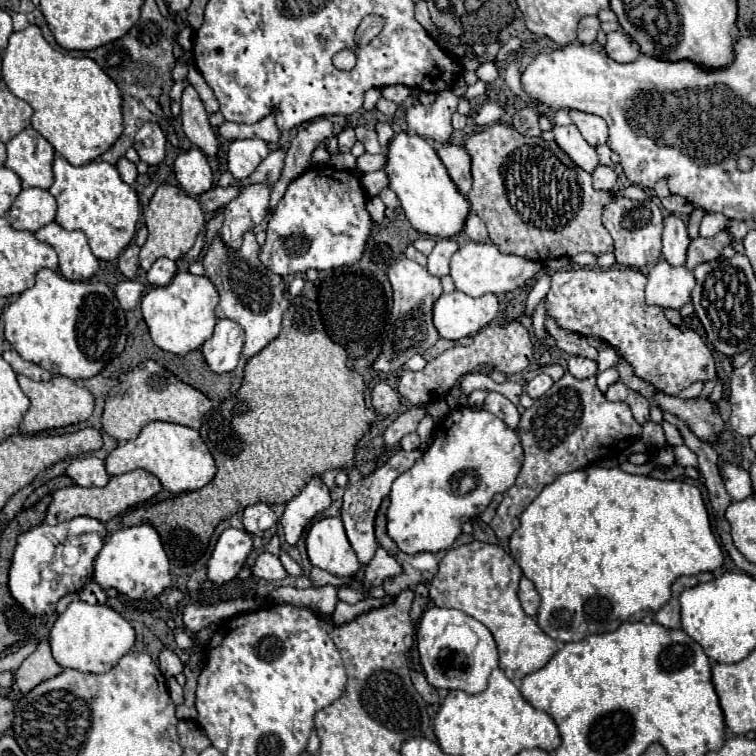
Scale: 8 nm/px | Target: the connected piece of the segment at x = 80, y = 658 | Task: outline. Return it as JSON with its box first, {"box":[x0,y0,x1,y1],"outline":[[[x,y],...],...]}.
{"box":[49,601,135,673],"outline":[[[73,601],[49,631],[53,659],[63,669],[77,669],[83,673],[107,673],[133,647],[133,643],[135,631],[117,611],[109,605],[89,605],[85,601]]]}

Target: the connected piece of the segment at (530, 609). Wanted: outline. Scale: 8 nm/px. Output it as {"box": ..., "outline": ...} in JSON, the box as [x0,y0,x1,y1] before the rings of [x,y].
{"box":[519,577,539,617],"outline":[[[521,577],[521,583],[519,583],[519,601],[521,601],[523,611],[529,617],[535,617],[537,615],[537,609],[539,609],[539,593],[535,591],[533,583],[527,577]]]}

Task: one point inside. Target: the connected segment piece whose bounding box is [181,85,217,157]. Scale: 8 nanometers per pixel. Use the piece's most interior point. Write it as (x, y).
(196, 125)

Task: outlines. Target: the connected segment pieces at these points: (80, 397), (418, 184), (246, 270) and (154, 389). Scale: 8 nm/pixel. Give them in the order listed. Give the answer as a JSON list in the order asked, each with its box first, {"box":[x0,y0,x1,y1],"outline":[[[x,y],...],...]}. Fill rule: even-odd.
[{"box":[1,349,93,435],"outline":[[[15,349],[3,351],[1,357],[13,367],[15,373],[19,373],[19,377],[17,377],[19,387],[29,397],[29,401],[31,401],[31,405],[29,405],[29,409],[23,415],[23,421],[19,425],[21,433],[33,435],[33,433],[47,431],[47,429],[57,429],[57,427],[67,427],[67,425],[83,423],[83,421],[87,421],[91,417],[91,413],[93,413],[93,395],[91,395],[89,389],[85,389],[81,385],[75,385],[71,379],[67,379],[63,375],[51,377],[49,371],[41,369],[35,363],[29,363],[29,361],[21,359],[21,355]]]},{"box":[385,133,471,239],"outline":[[[397,133],[395,139],[389,143],[385,169],[389,173],[389,187],[397,193],[409,223],[419,233],[451,239],[453,235],[459,235],[463,231],[467,215],[471,211],[471,203],[455,187],[431,143],[427,143],[419,135]]]},{"box":[201,231,289,359],"outline":[[[251,231],[245,235],[243,245],[235,251],[231,251],[231,247],[223,243],[221,235],[215,235],[201,263],[205,267],[205,277],[211,279],[211,283],[215,283],[219,291],[215,315],[237,321],[245,329],[243,355],[247,359],[257,355],[267,343],[271,343],[279,335],[281,315],[289,307],[289,301],[283,295],[285,291],[283,277],[275,275],[273,271],[263,267],[263,263],[259,263],[259,245]]]},{"box":[101,361,211,441],"outline":[[[143,361],[133,371],[125,373],[115,385],[107,399],[105,411],[101,417],[103,431],[111,435],[115,441],[129,441],[139,435],[139,431],[151,421],[167,421],[179,423],[191,429],[199,429],[201,419],[211,411],[211,401],[191,385],[179,381],[171,371],[161,367],[155,361]]]}]

